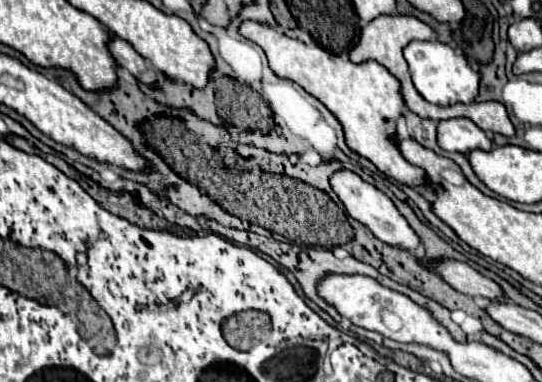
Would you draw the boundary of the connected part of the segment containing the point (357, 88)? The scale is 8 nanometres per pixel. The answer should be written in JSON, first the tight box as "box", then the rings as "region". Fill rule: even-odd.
{"box":[241,20,429,188],"region":[[[251,20],[241,24],[241,34],[265,50],[269,66],[279,78],[297,82],[305,92],[315,96],[335,114],[343,126],[345,142],[353,152],[371,160],[385,176],[395,178],[401,184],[421,188],[429,184],[425,170],[409,164],[399,150],[397,120],[405,114],[407,106],[401,98],[401,84],[387,68],[375,60],[367,60],[363,64],[353,64],[351,60],[345,62],[341,56],[319,46],[307,46],[299,40],[291,40],[273,28]]]}

